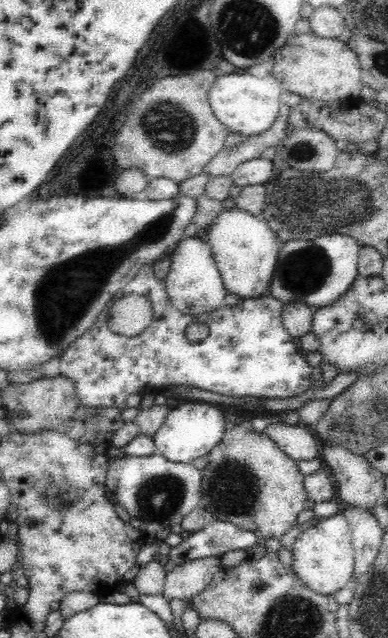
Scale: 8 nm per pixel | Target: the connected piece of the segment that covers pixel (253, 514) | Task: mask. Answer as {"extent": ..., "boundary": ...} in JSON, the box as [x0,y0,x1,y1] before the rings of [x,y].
{"extent":[198,423,309,539],"boundary":[[[241,423],[227,426],[221,442],[212,448],[205,459],[208,459],[208,464],[202,470],[202,495],[198,507],[208,510],[214,520],[229,521],[239,529],[251,530],[258,539],[281,539],[296,525],[299,513],[306,509],[309,498],[304,489],[304,474],[299,470],[299,465],[265,432],[245,429]]]}

